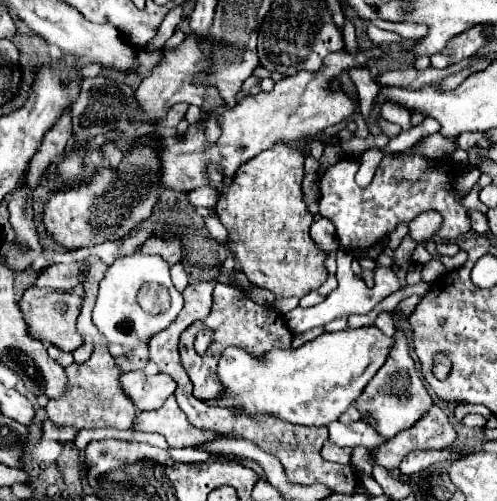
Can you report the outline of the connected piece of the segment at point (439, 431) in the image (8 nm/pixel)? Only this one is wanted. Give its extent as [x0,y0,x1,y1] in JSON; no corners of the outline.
[376,404,456,468]

